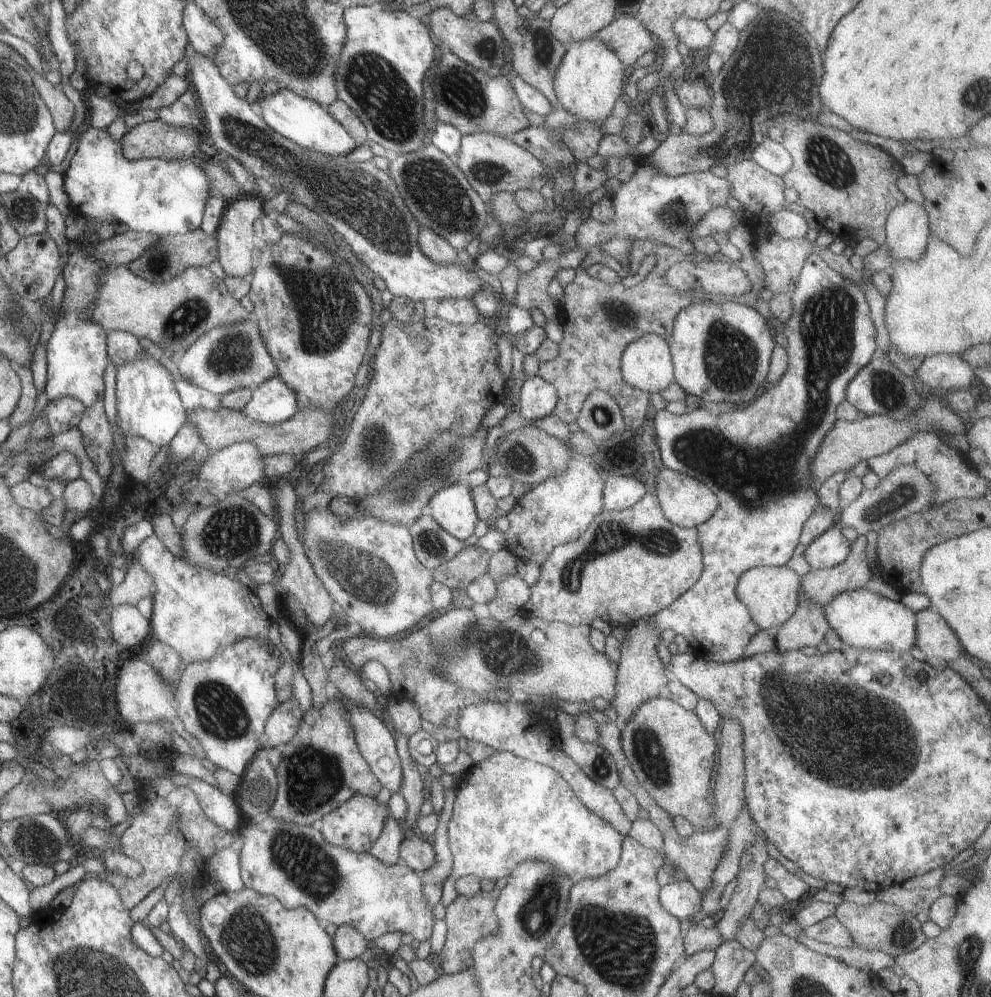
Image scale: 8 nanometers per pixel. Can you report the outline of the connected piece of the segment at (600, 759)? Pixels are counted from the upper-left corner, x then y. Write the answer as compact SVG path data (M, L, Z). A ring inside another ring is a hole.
M566 726L566 730L562 734L558 733L558 736L562 738L561 748L563 751L586 773L588 778L611 791L620 785L619 770L617 769L616 761L607 750L604 750L597 743L585 743L580 741L578 737L574 738L570 726Z

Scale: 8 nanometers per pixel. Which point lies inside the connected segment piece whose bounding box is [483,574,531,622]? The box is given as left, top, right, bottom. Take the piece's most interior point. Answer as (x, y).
(512, 594)

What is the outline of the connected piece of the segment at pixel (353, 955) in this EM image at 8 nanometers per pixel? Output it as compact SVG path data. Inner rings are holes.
M352 925L337 926L331 939L339 961L363 959L369 954L368 941Z

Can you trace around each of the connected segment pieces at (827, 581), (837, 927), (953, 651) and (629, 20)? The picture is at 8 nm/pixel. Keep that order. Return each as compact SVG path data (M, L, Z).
M859 536L856 542L851 543L849 555L843 563L827 569L811 568L808 574L802 576L802 594L824 608L837 594L864 589L871 578L866 538Z
M835 916L807 926L804 934L812 940L826 943L833 947L844 947L847 949L855 949L857 947L849 930Z
M933 606L915 612L915 619L915 645L927 658L950 662L962 654L964 650L956 633Z
M618 16L608 26L599 30L595 37L610 47L625 67L635 65L636 60L659 43L637 17Z

